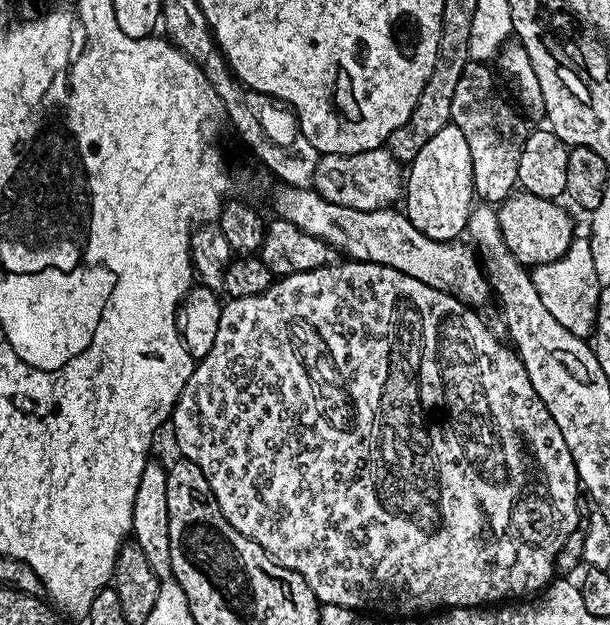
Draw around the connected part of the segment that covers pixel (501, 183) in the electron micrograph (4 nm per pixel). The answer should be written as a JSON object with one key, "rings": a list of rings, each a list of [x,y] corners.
{"rings":[[[468,62],[465,70],[461,70],[461,78],[457,82],[457,90],[453,94],[451,123],[465,134],[466,144],[469,145],[475,196],[484,204],[498,206],[516,191],[519,182],[517,170],[521,167],[521,150],[525,150],[529,125],[515,113],[516,105],[510,99],[507,101],[499,93],[499,88],[495,85],[496,73],[492,69],[491,73],[487,68],[490,67],[483,62]]]}

